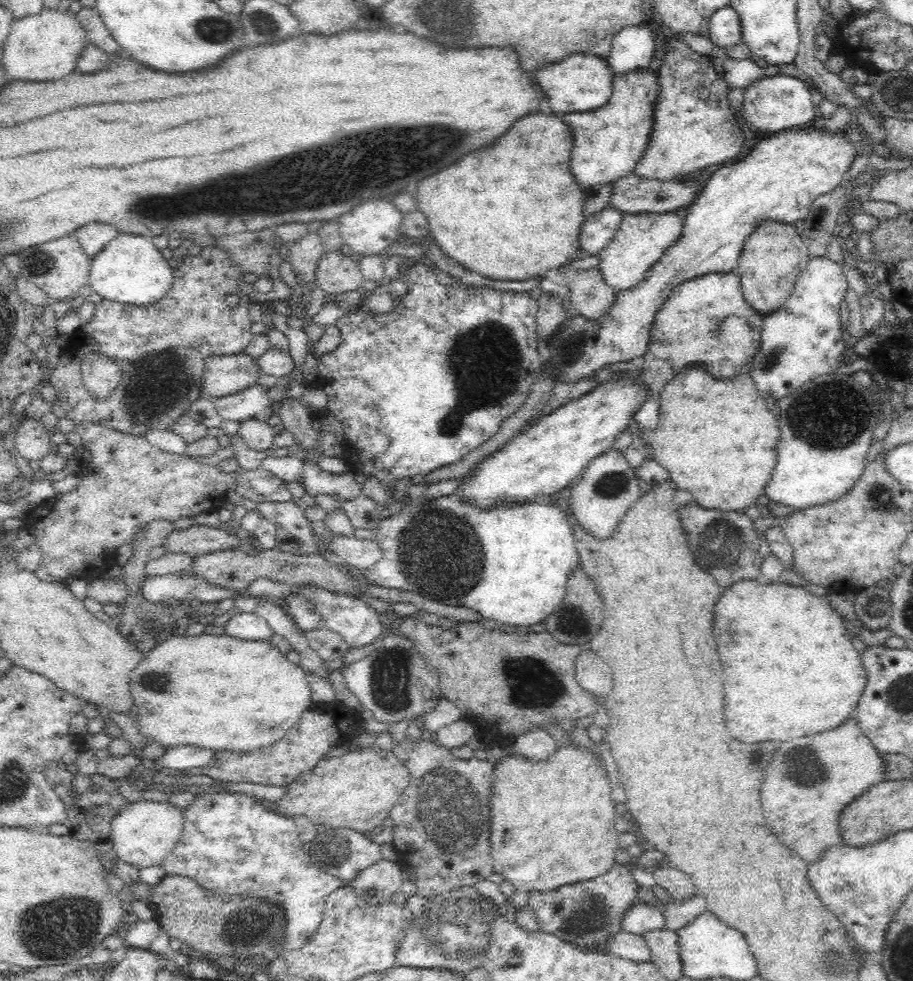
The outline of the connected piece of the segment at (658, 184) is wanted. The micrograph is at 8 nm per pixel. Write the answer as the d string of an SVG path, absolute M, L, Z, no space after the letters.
M632 174L613 183L613 193L608 205L618 209L622 214L674 213L682 206L689 206L690 202L698 196L698 190L702 190L702 182L705 182L702 178L690 177L684 180L657 181Z

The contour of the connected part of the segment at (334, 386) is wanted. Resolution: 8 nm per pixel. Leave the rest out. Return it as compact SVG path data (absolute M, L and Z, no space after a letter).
M400 257L399 279L406 284L408 292L402 296L402 301L398 307L380 316L367 311L360 311L357 314L349 314L340 318L335 326L340 331L342 342L338 348L324 354L318 360L320 380L317 384L328 395L326 408L342 423L344 433L346 433L342 458L347 462L349 470L356 474L372 476L382 486L388 486L392 480L418 479L437 468L458 462L465 454L478 448L478 446L482 446L489 437L498 433L501 423L524 404L531 386L536 382L541 367L544 365L537 352L539 340L536 334L535 318L538 312L538 302L534 301L529 293L522 292L519 294L515 291L498 291L485 287L474 288L464 284L461 286L451 286L451 284L442 286L430 267L420 262L408 266L407 261L408 258Z

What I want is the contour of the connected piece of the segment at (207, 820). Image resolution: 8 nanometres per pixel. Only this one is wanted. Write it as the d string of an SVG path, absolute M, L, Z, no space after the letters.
M236 792L197 795L194 803L183 807L183 834L177 846L164 859L162 866L166 874L191 878L212 895L256 897L281 906L286 918L284 942L274 947L278 947L280 952L302 948L317 931L329 894L346 884L334 875L321 871L312 861L306 846L300 841L293 819L268 812L254 796Z

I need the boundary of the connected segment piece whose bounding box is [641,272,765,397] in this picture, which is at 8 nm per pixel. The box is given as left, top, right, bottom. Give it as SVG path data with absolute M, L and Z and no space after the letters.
M734 272L702 274L682 282L671 292L656 314L641 369L641 380L652 397L658 397L664 385L686 366L702 365L702 362L708 366L708 362L714 362L706 354L706 348L710 348L710 338L716 340L718 326L728 316L746 318L748 324L758 330L763 326L765 317L746 304L739 276Z

